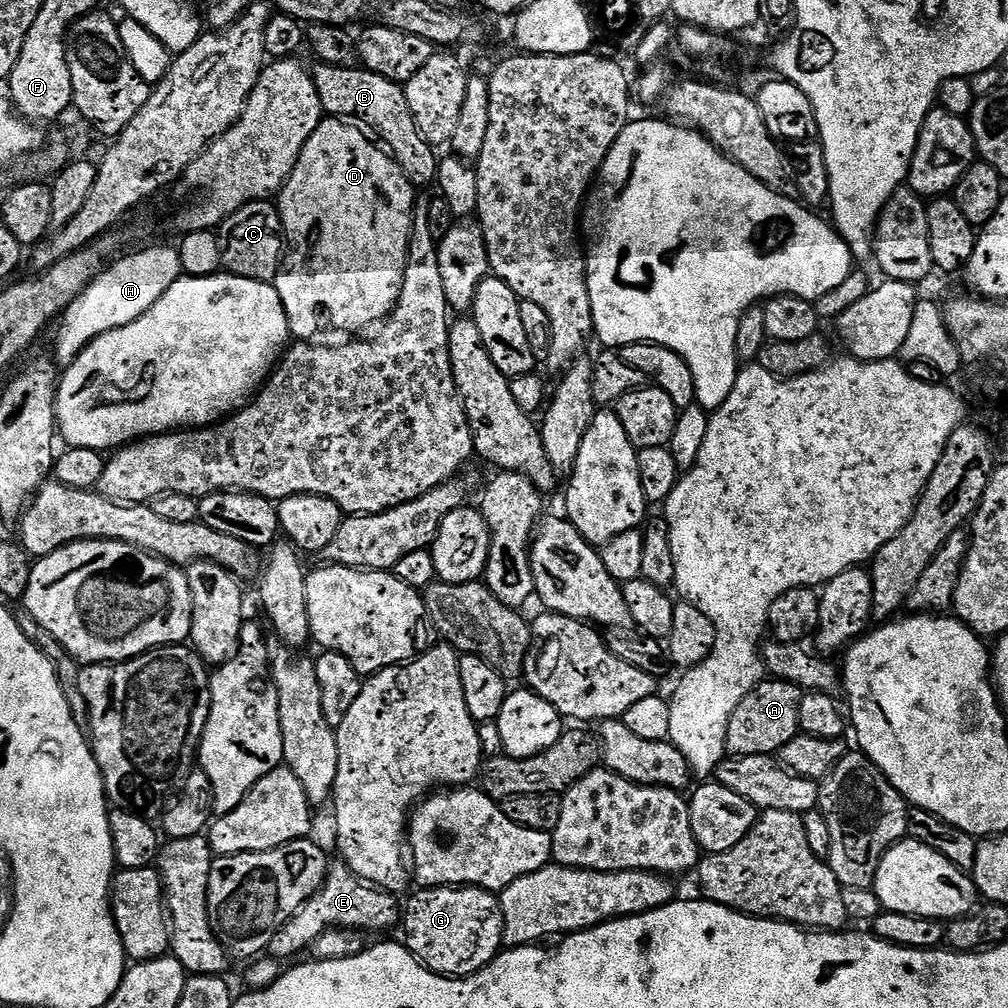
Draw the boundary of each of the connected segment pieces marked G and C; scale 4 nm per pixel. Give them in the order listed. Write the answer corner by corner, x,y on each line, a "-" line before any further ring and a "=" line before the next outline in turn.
453,886
451,888
421,887
409,898
402,908
403,943
409,952
431,972
439,976
463,978
473,976
482,970
495,956
500,955
504,944
504,915
500,909
500,898
497,893
488,892
485,888
471,886
=
251,200
234,214
224,219
218,229
220,237
220,263
225,273
251,280
275,281
280,273
286,241
280,210
268,200

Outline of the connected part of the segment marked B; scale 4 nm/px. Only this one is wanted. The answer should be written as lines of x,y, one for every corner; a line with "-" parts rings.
317,63
315,67
311,69
312,81
318,90
320,107
329,117
343,118
367,132
368,139
395,160
414,186
436,184
438,156
432,153
435,152
433,145
422,138
410,114
410,102
406,102
406,94
401,85
390,82
390,78
382,78
382,74
374,74
363,66
343,68

